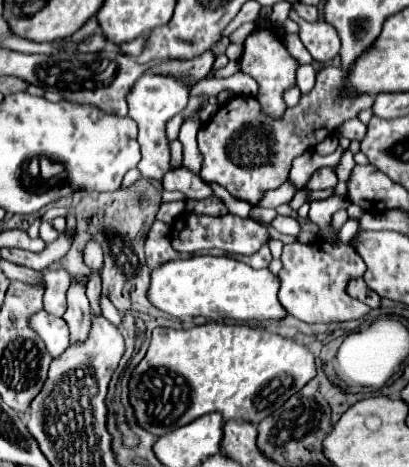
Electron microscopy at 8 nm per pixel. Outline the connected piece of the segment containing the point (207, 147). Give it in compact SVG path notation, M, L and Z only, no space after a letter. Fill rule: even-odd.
M331 64L323 66L321 72L317 72L317 84L311 94L301 96L295 108L287 108L281 120L267 120L267 116L263 116L259 110L259 102L249 96L237 96L227 102L197 132L199 150L203 154L201 178L205 182L223 186L231 196L239 200L257 204L263 198L263 192L275 190L287 180L293 158L315 148L345 120L355 118L361 110L373 106L375 98L371 94L343 94L345 78L347 72L343 68ZM315 132L319 132L319 136Z

